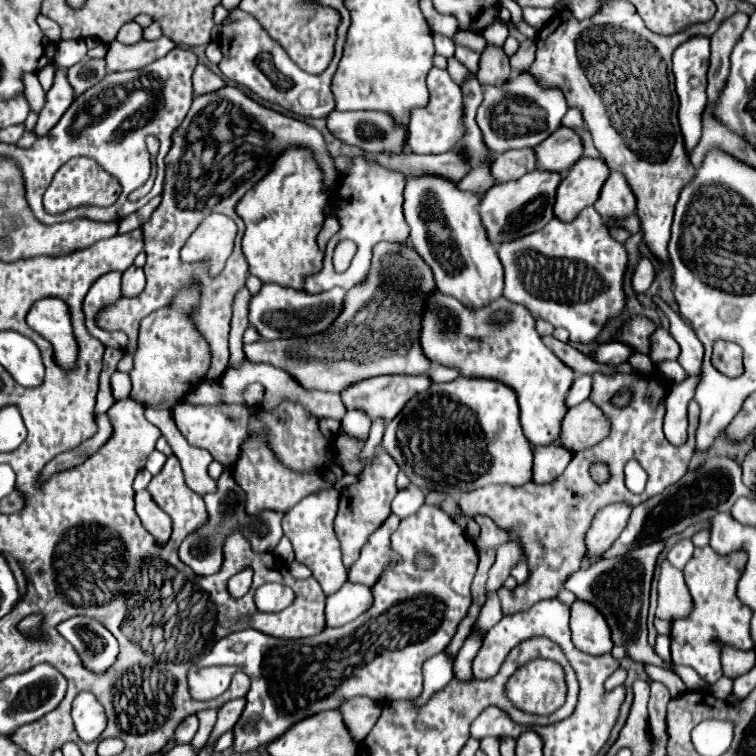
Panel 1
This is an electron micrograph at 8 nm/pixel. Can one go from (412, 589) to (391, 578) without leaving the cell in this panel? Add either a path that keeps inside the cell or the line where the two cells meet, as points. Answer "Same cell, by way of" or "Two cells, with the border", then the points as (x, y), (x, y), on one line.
Same cell, by way of (402, 583)

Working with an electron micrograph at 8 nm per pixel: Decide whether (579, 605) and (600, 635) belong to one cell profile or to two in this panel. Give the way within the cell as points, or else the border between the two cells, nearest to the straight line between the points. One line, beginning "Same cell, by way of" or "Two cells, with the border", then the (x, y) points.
Same cell, by way of (588, 622)

